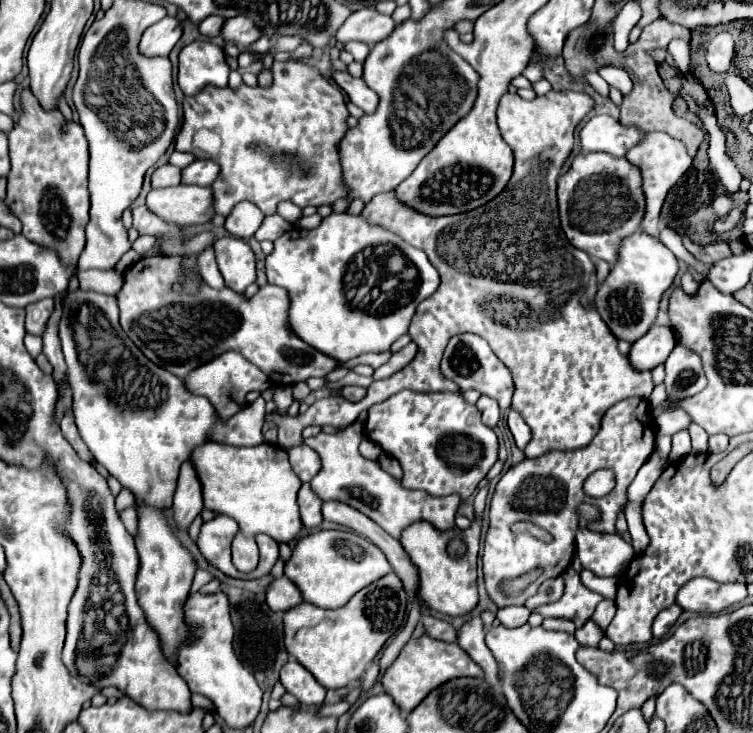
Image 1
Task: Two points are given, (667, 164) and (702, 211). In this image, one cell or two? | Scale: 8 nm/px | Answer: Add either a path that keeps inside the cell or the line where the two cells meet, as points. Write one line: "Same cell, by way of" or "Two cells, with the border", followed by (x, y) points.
Two cells, with the border (661, 226), (660, 213), (665, 198), (669, 190), (675, 186), (683, 177), (683, 174), (691, 167), (692, 157)

